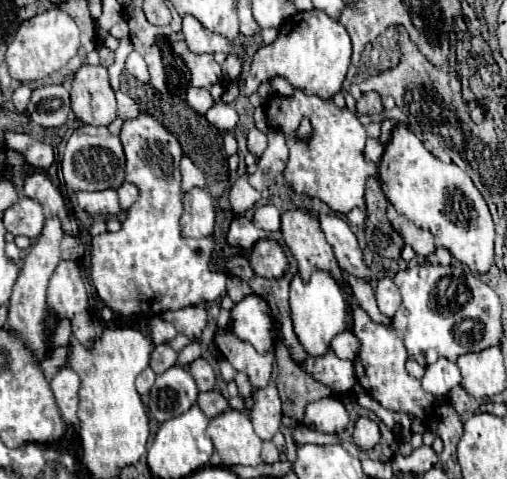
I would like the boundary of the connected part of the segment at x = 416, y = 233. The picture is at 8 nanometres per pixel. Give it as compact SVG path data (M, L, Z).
M391 204L387 206L387 218L393 224L393 228L403 236L405 244L409 244L419 256L427 256L427 254L435 252L435 238L433 238L433 234L429 230L417 228L403 214L397 214L397 210Z

